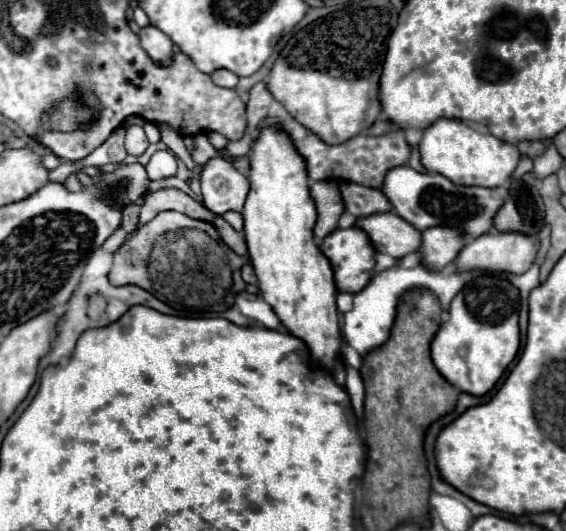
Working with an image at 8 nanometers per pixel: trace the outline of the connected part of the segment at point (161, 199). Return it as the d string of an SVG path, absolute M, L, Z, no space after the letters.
M162 188L162 190L148 190L144 194L142 206L140 206L140 226L150 222L158 212L164 212L164 210L176 210L190 218L198 218L206 222L212 222L216 218L212 210L206 210L202 202L194 200L186 192L176 188Z

